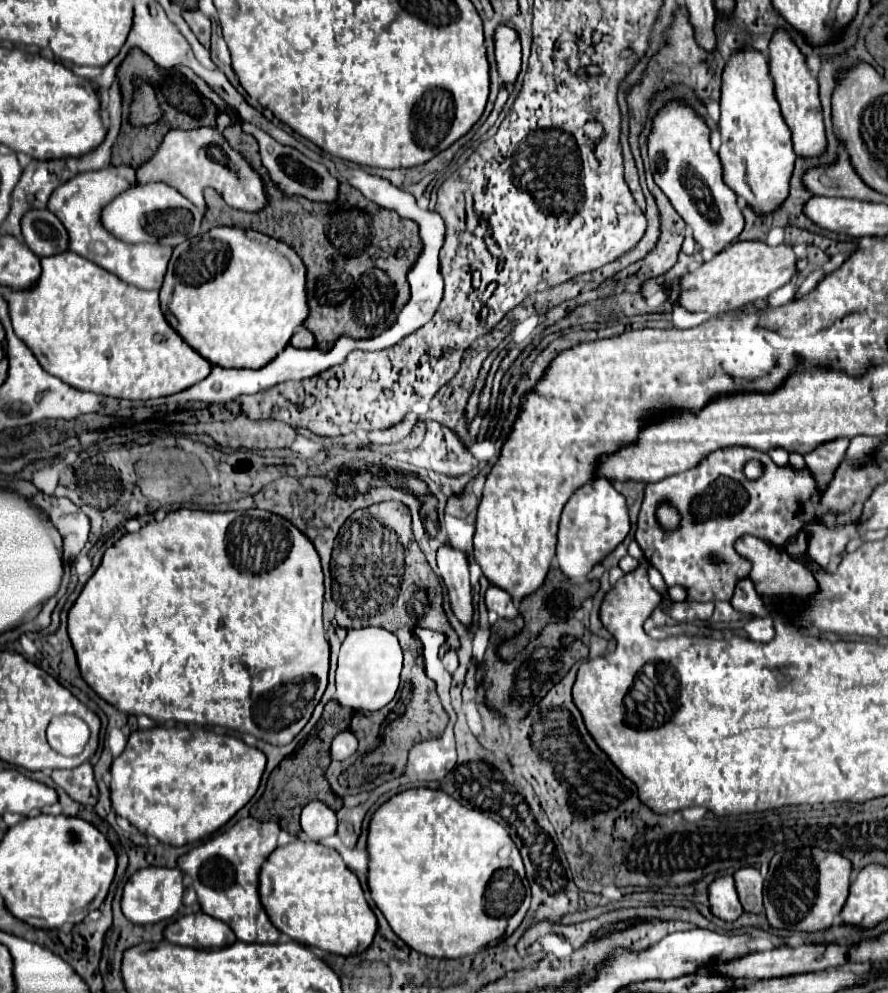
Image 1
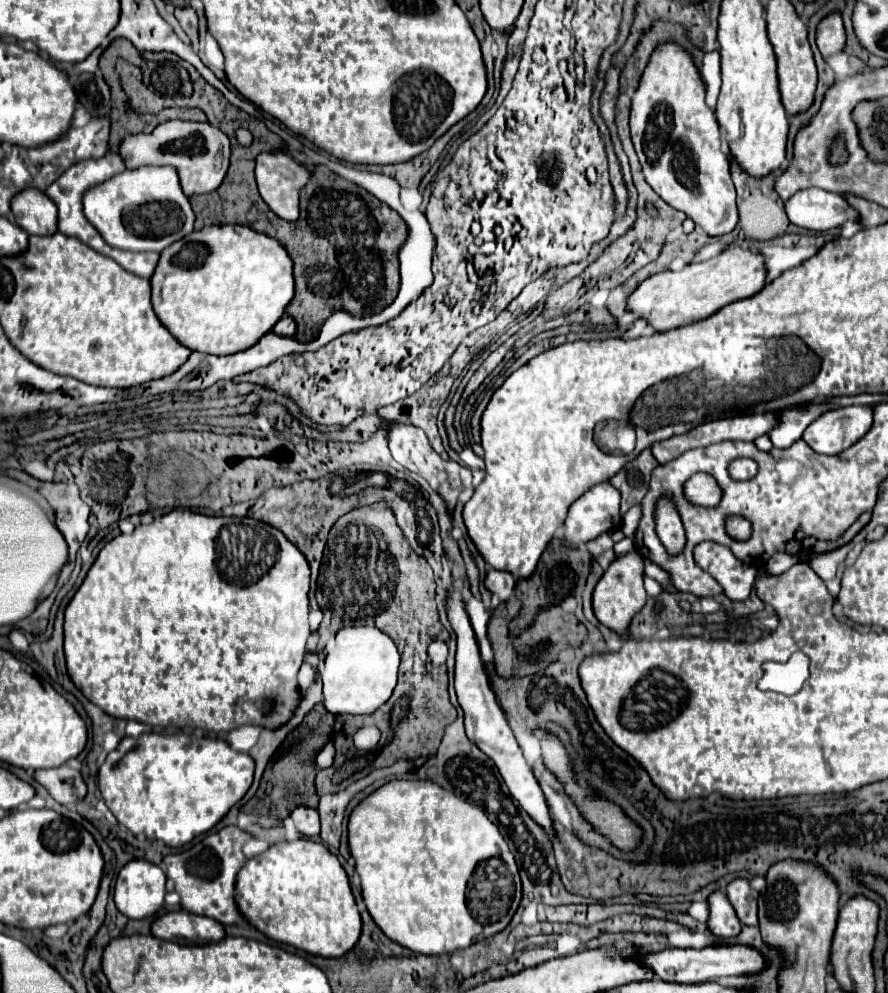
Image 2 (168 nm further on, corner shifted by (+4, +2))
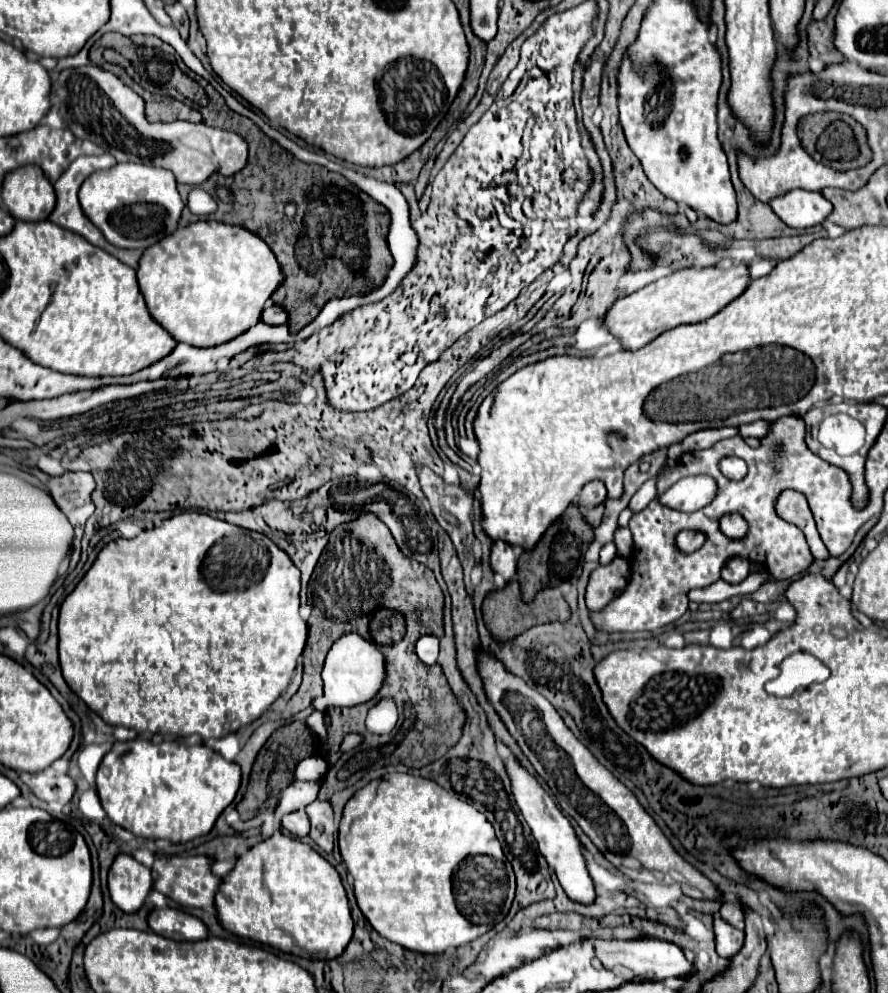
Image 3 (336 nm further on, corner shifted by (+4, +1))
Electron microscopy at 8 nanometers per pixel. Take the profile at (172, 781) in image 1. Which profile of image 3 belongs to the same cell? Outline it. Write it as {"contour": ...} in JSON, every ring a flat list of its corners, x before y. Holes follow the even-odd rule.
{"contour":[[143,739,113,743,111,751,103,757,97,771,97,793,107,817,135,835,149,839,169,839,173,843,187,843,195,837,207,835,221,815,221,811,235,799,241,785,241,769,225,761,219,753,205,745,185,745,177,741,163,741,159,745]]}

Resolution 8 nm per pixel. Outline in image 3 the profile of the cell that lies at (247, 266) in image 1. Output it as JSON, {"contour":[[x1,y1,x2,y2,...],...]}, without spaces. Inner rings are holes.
{"contour":[[195,221,187,227,179,227,177,233,163,237,157,245,143,251,137,267,137,283,147,301,149,313,155,321,173,335,175,341,193,347,221,345,261,319,261,311,271,293,281,285,283,273,269,245,255,233,219,223,219,221]]}

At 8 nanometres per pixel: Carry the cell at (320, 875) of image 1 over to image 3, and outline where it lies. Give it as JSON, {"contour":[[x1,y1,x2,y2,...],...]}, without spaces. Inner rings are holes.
{"contour":[[279,831,237,857,235,867,223,877,221,889,217,889,215,911,217,921,225,931,307,959,335,959,345,951,353,937,349,901,335,867,309,845,299,839,285,837]]}

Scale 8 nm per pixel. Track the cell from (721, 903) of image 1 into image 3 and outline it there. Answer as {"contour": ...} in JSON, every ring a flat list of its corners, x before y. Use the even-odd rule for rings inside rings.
{"contour":[[715,917,713,921,715,927,715,943,717,943,717,953,725,959,735,957,741,951,743,945,743,931,731,927,725,923,721,917]]}

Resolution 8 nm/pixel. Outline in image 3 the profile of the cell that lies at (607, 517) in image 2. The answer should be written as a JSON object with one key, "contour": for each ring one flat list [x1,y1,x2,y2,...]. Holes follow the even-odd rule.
{"contour":[[589,481,583,485,581,495,579,495,579,505,587,507,587,505,597,505,603,503,607,499,607,489,603,481]]}

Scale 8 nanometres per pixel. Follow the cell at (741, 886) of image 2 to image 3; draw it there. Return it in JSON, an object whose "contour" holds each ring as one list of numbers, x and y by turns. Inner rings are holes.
{"contour":[[737,899,725,901,721,905,721,919,727,921,729,925,737,927,737,929,745,929,745,915,743,915,743,905]]}

